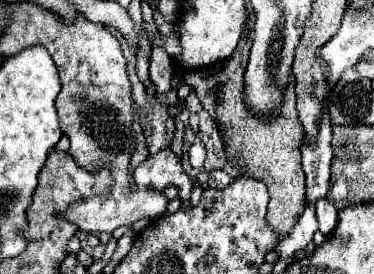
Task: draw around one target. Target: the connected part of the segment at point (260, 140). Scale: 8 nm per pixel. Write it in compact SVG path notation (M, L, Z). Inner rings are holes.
M246 27L236 51L224 61L218 73L208 75L210 77L208 81L206 81L206 75L200 77L200 71L186 73L184 81L196 89L200 103L214 117L214 121L218 121L220 129L224 131L226 143L228 143L226 151L228 151L230 165L248 177L264 181L264 185L268 187L270 203L268 203L266 219L272 225L272 229L276 229L278 235L284 237L292 229L296 217L300 215L304 207L304 171L300 163L300 141L304 137L304 129L302 129L302 123L296 111L292 73L284 89L282 105L278 111L274 111L268 117L262 117L262 115L254 115L248 109L244 101L244 71L248 65L248 53L252 45L250 35L252 35L252 27Z

